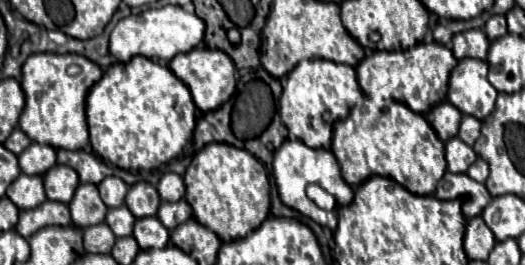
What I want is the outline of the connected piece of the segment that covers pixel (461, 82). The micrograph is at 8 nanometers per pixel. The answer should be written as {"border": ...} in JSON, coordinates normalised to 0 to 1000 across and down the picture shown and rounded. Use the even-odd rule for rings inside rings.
{"border":[[[882,219],[863,257],[855,294],[851,377],[882,430],[897,430],[912,453],[943,415],[947,340],[928,302],[931,242],[912,219]]]}

